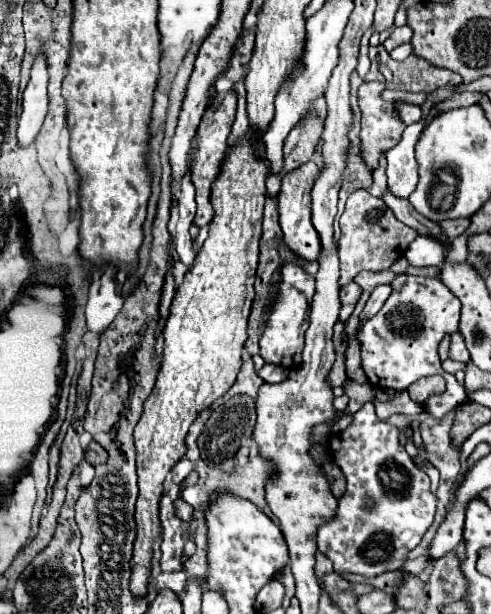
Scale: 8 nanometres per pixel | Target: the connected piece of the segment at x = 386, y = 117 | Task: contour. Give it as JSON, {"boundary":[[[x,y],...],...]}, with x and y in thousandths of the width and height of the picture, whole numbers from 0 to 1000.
{"boundary":[[[741,134],[729,147],[729,169],[737,179],[737,254],[754,274],[770,270],[770,251],[802,241],[827,202],[811,192],[798,166],[782,166],[774,150],[782,137]]]}

